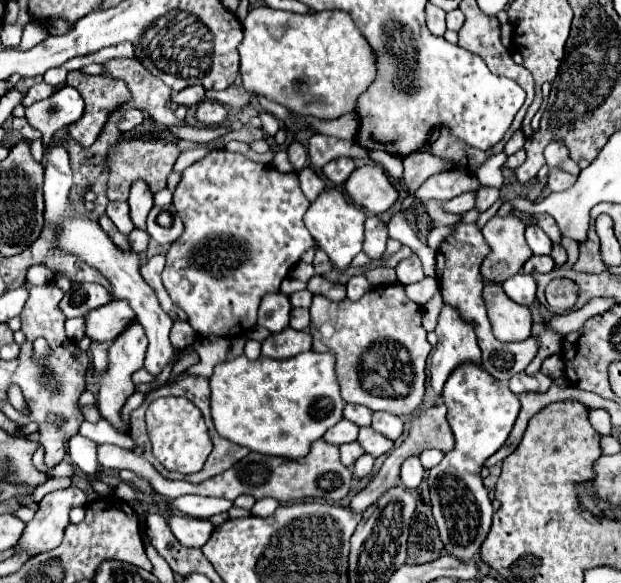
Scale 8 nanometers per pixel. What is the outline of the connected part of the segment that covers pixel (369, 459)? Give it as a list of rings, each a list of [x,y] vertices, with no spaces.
[[[364,453],[362,457],[356,459],[356,463],[354,463],[354,467],[352,467],[352,475],[354,475],[356,479],[368,477],[370,471],[372,471],[372,467],[374,467],[374,457],[368,455],[368,453]]]

